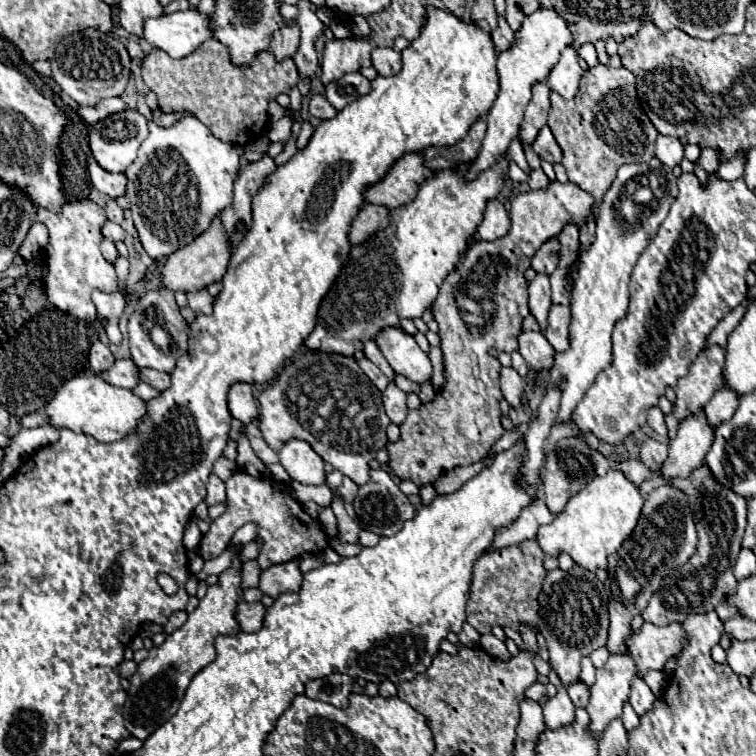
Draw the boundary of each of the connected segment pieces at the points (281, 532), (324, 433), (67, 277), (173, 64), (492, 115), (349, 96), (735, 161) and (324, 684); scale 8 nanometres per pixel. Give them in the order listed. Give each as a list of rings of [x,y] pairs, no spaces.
[[[238,469],[225,482],[226,502],[229,508],[225,514],[211,522],[207,534],[199,544],[199,554],[203,560],[211,560],[219,556],[231,542],[231,536],[237,528],[247,522],[259,522],[259,538],[263,540],[263,550],[257,558],[261,570],[267,570],[273,564],[283,564],[289,560],[297,560],[301,554],[321,554],[327,548],[327,534],[323,532],[321,524],[311,518],[303,506],[283,488],[281,482],[271,478],[253,478],[251,475]]]
[[[301,350],[297,352],[291,360],[285,362],[281,368],[277,380],[273,386],[265,388],[259,394],[259,404],[261,404],[261,418],[259,418],[259,430],[263,432],[265,442],[273,450],[281,450],[281,446],[287,440],[299,438],[305,440],[313,446],[313,450],[335,470],[339,470],[343,476],[349,476],[353,482],[363,486],[369,482],[369,462],[375,458],[379,450],[387,446],[387,436],[385,428],[391,424],[389,416],[385,414],[383,402],[381,402],[381,392],[365,374],[361,372],[359,364],[355,358],[345,358],[341,354],[323,354],[323,352],[311,352],[311,350]]]
[[[81,200],[75,204],[67,204],[59,214],[47,208],[37,208],[35,222],[45,224],[49,230],[49,244],[45,248],[47,276],[43,284],[47,300],[59,310],[65,310],[67,314],[79,320],[93,322],[97,318],[97,310],[91,300],[91,292],[93,290],[101,290],[101,292],[117,290],[115,268],[103,258],[99,250],[101,240],[105,240],[105,236],[101,234],[101,228],[107,222],[105,208],[93,200]]]
[[[209,38],[209,42],[203,42],[193,54],[181,60],[175,60],[163,50],[155,48],[145,56],[141,74],[143,82],[157,94],[159,108],[163,112],[189,112],[197,116],[205,126],[209,126],[209,130],[219,140],[239,146],[245,146],[251,140],[251,132],[253,142],[265,134],[269,124],[267,104],[277,94],[291,92],[291,88],[299,80],[293,60],[285,58],[277,62],[271,52],[257,54],[253,66],[233,66],[227,48],[215,38]]]
[[[537,10],[523,20],[521,30],[515,34],[513,48],[509,48],[507,52],[497,56],[497,72],[499,72],[499,86],[501,88],[499,88],[497,100],[493,102],[493,106],[489,108],[489,114],[487,114],[487,134],[485,134],[481,152],[475,158],[475,162],[467,168],[465,182],[471,182],[483,170],[491,168],[499,156],[507,154],[511,140],[519,132],[519,124],[523,120],[525,106],[531,100],[533,84],[543,82],[549,76],[549,72],[553,70],[553,66],[559,60],[561,50],[567,44],[571,44],[571,40],[573,40],[573,34],[569,32],[567,22],[563,18],[557,18],[555,10]]]
[[[351,72],[351,74],[345,74],[341,80],[327,84],[325,96],[337,110],[343,110],[349,102],[357,100],[369,90],[371,90],[371,82],[361,72]]]
[[[739,150],[729,162],[721,164],[715,174],[717,174],[719,178],[723,178],[723,180],[735,180],[735,178],[743,176],[745,166],[747,166],[747,152],[745,152],[745,150]]]
[[[335,672],[335,674],[329,674],[325,678],[307,682],[305,696],[333,704],[337,708],[345,708],[349,704],[351,686],[353,686],[353,678],[349,678],[347,674]]]

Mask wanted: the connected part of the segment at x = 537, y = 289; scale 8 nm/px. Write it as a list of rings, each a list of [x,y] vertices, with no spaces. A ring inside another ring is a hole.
[[[537,274],[537,278],[529,284],[529,310],[539,322],[541,330],[545,330],[547,314],[551,308],[551,288],[549,288],[549,278],[545,274]]]

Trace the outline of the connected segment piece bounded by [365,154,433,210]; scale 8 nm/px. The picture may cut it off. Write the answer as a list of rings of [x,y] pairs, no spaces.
[[[405,154],[391,166],[381,182],[367,190],[365,200],[391,210],[405,206],[417,196],[419,186],[431,176],[433,172],[423,164],[423,154]]]

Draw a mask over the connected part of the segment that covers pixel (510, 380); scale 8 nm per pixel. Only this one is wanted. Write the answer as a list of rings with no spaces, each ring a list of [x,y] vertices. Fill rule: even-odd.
[[[512,367],[501,368],[501,390],[511,408],[515,410],[521,408],[521,398],[525,394],[525,388],[527,382]]]

